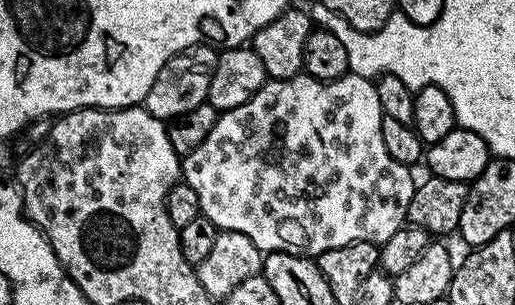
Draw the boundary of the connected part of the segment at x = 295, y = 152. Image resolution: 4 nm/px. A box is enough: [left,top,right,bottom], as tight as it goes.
[182,73,417,257]

